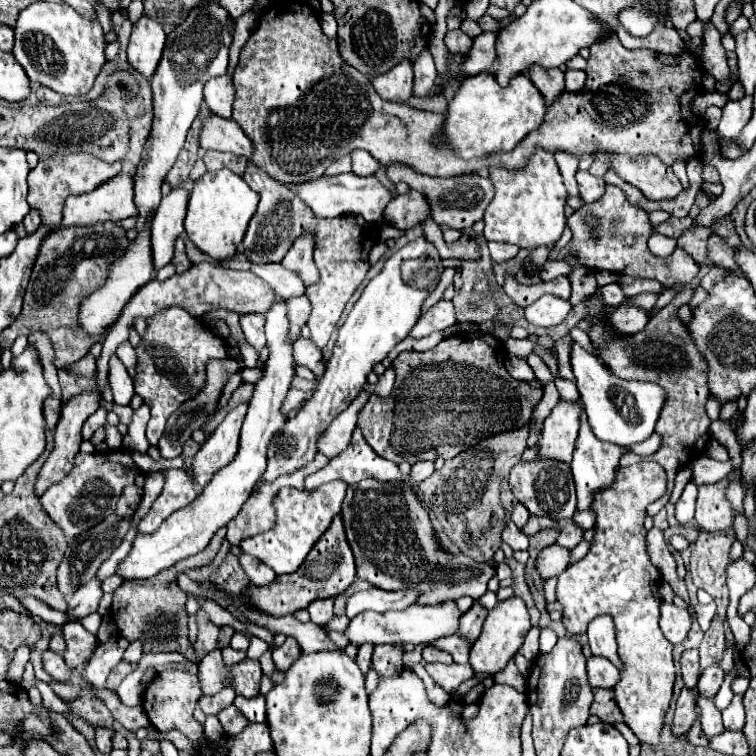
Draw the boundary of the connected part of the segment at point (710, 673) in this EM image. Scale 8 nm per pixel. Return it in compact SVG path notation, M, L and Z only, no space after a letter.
M708 666L702 676L700 676L700 682L696 684L696 690L698 694L708 694L708 698L714 698L718 688L722 686L722 680L724 680L724 672L720 666Z

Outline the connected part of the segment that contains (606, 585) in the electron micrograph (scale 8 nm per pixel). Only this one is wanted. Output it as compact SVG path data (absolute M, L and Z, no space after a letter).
M638 462L634 466L622 468L616 466L616 482L608 486L608 490L600 490L596 494L596 500L592 500L590 508L596 514L596 526L594 526L594 540L590 544L588 554L572 564L564 574L558 576L556 586L556 598L562 604L562 622L568 634L586 634L588 622L592 618L608 614L612 616L614 630L616 630L616 642L618 642L618 654L624 662L622 678L614 688L616 702L624 714L624 722L630 726L630 730L640 738L642 744L658 744L660 742L660 728L664 714L670 706L672 698L672 686L674 686L674 662L672 662L672 644L664 638L664 634L658 628L660 618L660 572L650 564L648 552L646 552L646 530L644 530L644 518L646 518L646 506L654 500L658 500L666 492L666 474L660 464L656 462Z

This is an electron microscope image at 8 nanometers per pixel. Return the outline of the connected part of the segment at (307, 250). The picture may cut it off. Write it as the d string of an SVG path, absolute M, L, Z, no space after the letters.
M308 234L298 238L290 252L284 256L282 266L300 276L304 286L312 286L318 282L318 270L312 260L312 240Z

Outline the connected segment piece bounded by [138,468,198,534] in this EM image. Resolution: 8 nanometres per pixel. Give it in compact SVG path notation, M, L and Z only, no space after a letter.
M166 470L166 484L162 494L154 500L150 512L140 520L138 532L148 534L154 532L162 520L166 520L174 510L180 510L194 502L198 496L196 486L192 484L186 470Z

